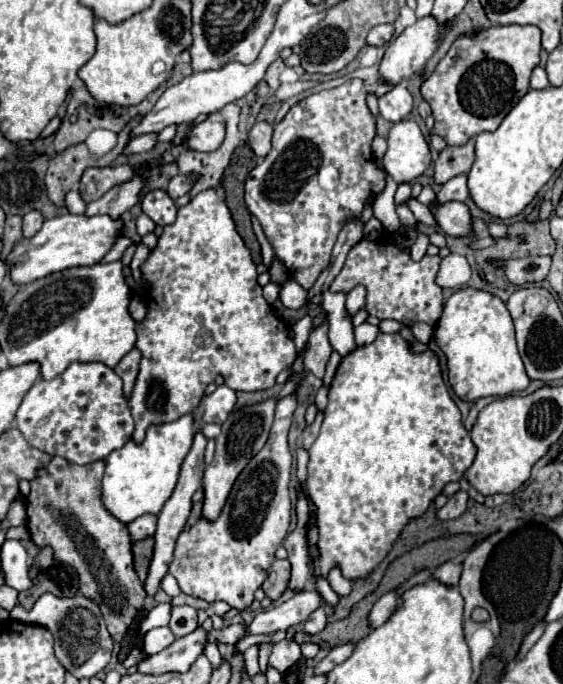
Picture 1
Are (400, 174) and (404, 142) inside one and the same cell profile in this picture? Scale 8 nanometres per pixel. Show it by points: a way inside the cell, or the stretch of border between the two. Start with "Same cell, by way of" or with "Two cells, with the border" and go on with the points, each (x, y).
Same cell, by way of (407, 158)

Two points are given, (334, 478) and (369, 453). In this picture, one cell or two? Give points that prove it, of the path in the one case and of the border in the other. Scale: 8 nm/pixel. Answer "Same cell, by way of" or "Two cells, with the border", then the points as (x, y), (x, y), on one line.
Same cell, by way of (343, 462), (361, 458)

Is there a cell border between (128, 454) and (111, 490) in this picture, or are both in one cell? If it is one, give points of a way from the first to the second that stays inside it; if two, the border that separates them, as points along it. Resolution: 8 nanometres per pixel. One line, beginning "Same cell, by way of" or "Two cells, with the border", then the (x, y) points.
Same cell, by way of (121, 472)

